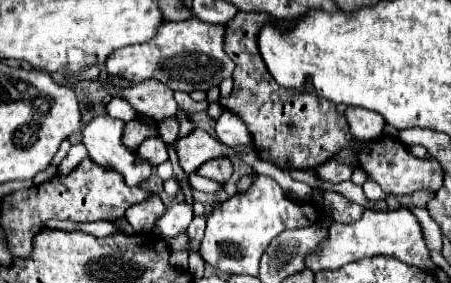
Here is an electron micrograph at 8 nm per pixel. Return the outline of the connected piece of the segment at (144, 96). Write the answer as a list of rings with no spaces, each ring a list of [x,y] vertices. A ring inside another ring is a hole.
[[[145,80],[121,90],[123,98],[137,110],[155,120],[163,120],[177,114],[177,102],[173,100],[173,90],[159,80]]]

